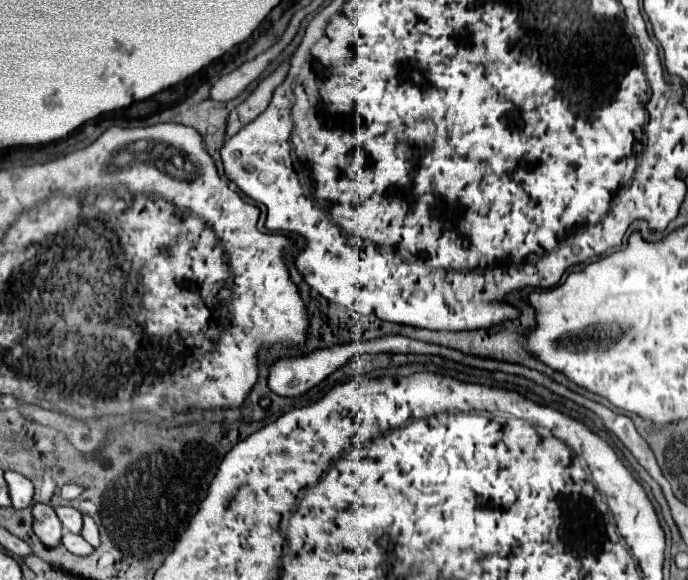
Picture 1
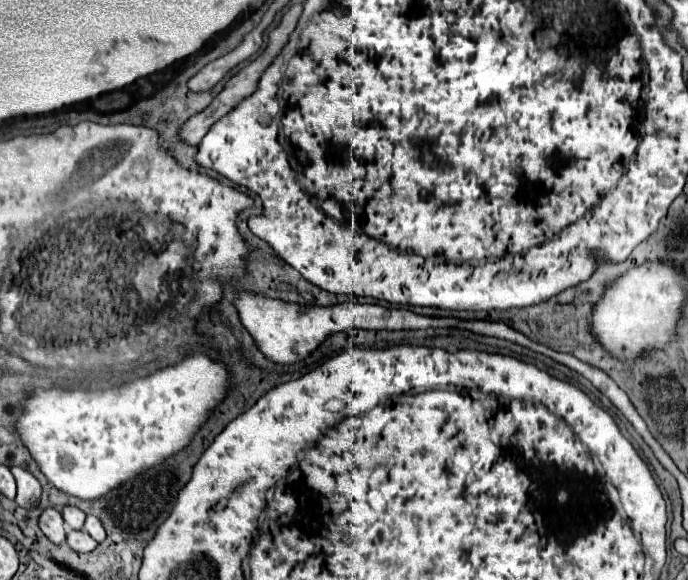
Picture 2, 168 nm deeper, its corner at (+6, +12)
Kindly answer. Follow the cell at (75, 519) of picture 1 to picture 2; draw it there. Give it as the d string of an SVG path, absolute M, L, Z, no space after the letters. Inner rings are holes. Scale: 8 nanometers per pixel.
M64 506L64 508L62 508L62 518L64 518L64 522L66 522L70 528L80 530L82 524L84 524L86 514L84 514L80 508L76 508L76 506Z

